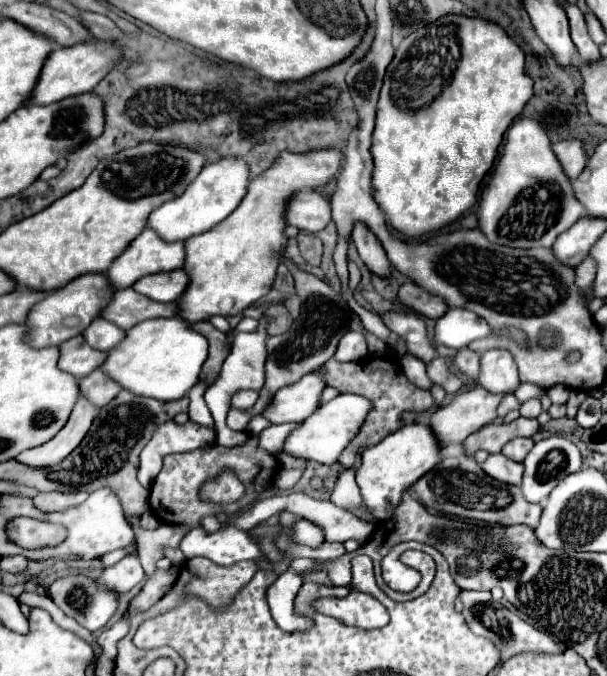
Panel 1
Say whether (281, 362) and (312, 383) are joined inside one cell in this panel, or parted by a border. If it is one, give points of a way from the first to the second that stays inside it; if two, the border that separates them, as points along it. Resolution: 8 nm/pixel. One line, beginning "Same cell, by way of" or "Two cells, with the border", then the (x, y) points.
Two cells, with the border (261, 415), (266, 406), (269, 406), (269, 403), (273, 401), (278, 390), (298, 383), (306, 374), (321, 370)

